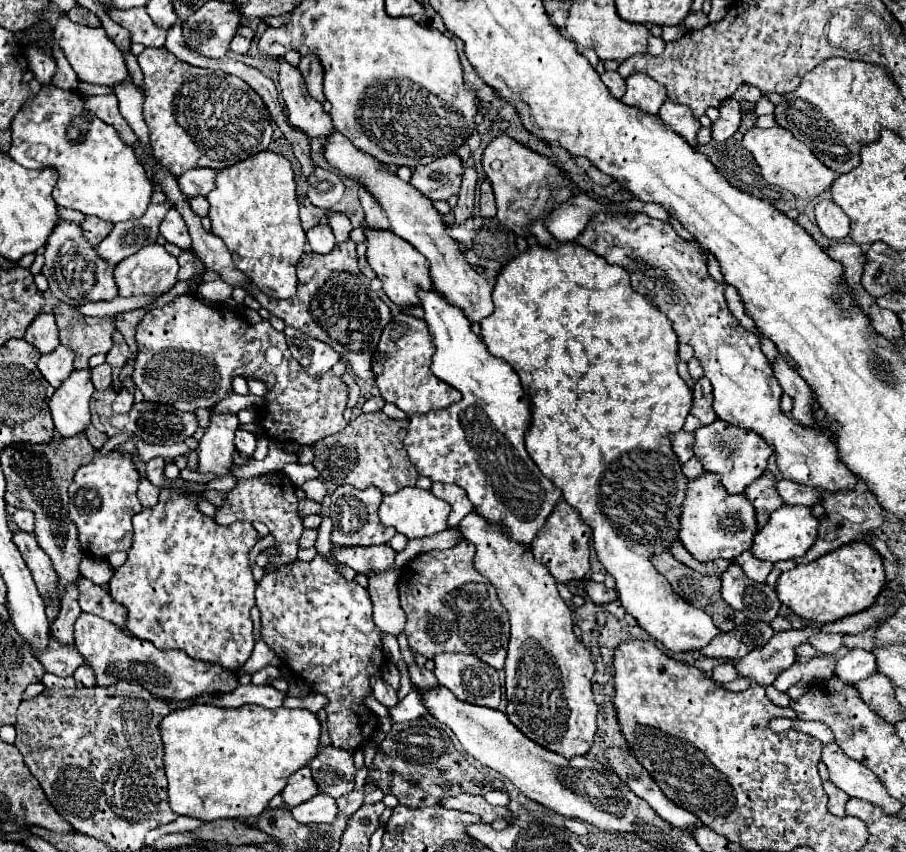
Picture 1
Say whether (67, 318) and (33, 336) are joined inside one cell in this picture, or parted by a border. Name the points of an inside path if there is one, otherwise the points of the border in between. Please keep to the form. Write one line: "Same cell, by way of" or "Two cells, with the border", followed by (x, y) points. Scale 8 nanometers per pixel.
Two cells, with the border (53, 312), (55, 314), (59, 326), (59, 337), (61, 345)

